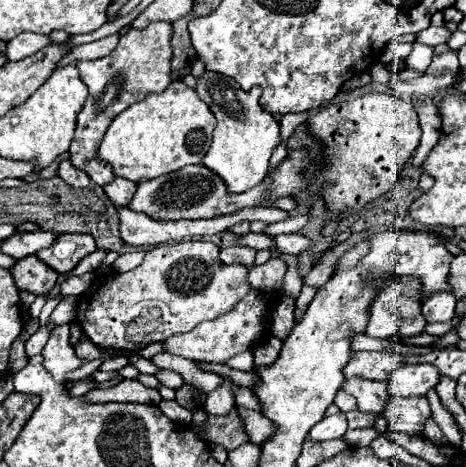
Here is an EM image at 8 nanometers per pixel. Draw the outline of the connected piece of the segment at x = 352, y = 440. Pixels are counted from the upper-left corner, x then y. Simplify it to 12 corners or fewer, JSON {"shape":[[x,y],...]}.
{"shape":[[375,428],[349,430],[343,438],[351,446],[369,446]]}

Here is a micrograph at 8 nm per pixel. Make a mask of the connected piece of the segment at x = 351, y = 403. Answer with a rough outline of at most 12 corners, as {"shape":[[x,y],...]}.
{"shape":[[343,388],[335,396],[341,412],[355,408],[355,398]]}

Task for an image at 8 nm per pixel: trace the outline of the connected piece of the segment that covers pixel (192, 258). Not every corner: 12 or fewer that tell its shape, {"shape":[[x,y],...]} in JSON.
{"shape":[[213,242],[149,250],[97,280],[77,320],[137,352],[215,320],[249,290]]}

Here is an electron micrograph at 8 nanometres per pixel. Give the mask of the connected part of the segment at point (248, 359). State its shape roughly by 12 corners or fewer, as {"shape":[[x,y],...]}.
{"shape":[[248,350],[230,358],[228,367],[243,372],[252,371],[254,358]]}

